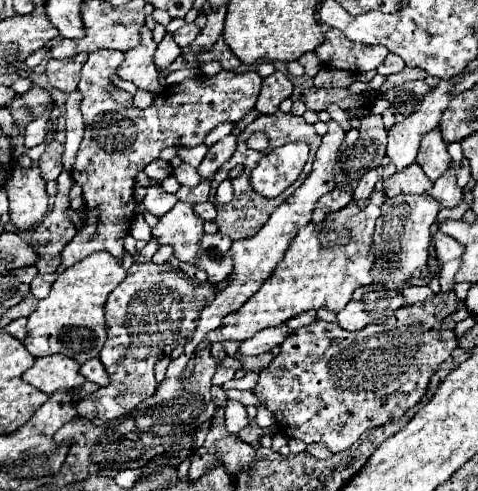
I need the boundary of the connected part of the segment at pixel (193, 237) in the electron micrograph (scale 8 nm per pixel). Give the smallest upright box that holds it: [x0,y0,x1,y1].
[151,202,203,262]

